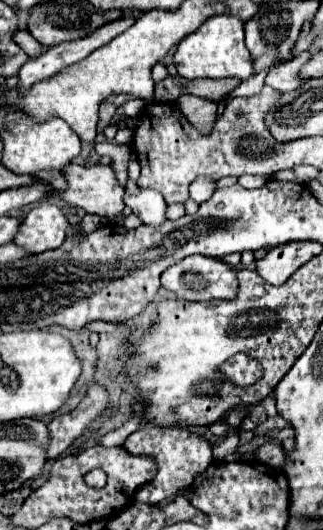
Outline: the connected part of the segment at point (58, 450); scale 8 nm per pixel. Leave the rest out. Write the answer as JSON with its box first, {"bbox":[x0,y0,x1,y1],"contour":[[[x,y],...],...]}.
{"bbox":[47,383,109,459],"contour":[[[91,383],[87,387],[83,401],[77,405],[77,409],[65,415],[57,415],[49,423],[49,433],[51,433],[51,443],[47,447],[49,459],[61,457],[73,445],[73,441],[79,439],[83,431],[99,415],[103,415],[103,411],[107,409],[107,403],[109,403],[109,391],[99,383]]]}

